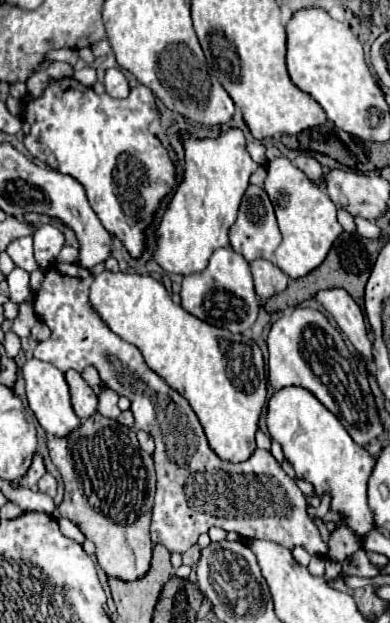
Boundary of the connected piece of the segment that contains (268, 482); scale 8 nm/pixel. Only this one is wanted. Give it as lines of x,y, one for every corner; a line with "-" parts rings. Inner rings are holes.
54,262
40,284
40,288
34,292
34,312
36,316
52,330
50,338
40,342
34,350
34,358
54,364
58,370
66,372
74,368
76,372
84,372
84,368
94,366
100,374
100,380
106,388
114,390
118,396
126,396
132,402
132,414
136,418
136,428
148,432
154,442
154,468
156,468
156,498
154,498
154,510
152,510
152,542
162,542
170,552
186,552
190,546
196,544
198,536
202,532
208,532
212,526
224,528
226,532
234,530
242,538
264,538
272,540
276,544
282,544
286,548
304,546
310,554
326,556
328,544
320,538
320,532
314,524
314,520
308,516
308,506
304,500
304,494
296,486
296,482
282,470
282,466
276,462
276,458
262,448
256,448
254,454
246,462
222,462
214,450
210,450
210,444
204,436
202,424
196,418
194,410
182,398
174,388
170,388
154,370
150,370
140,354
140,350
134,344
124,342
120,336
116,336
90,308
88,304
88,288
92,280
104,272
104,262
92,268
84,268
78,264
62,264

